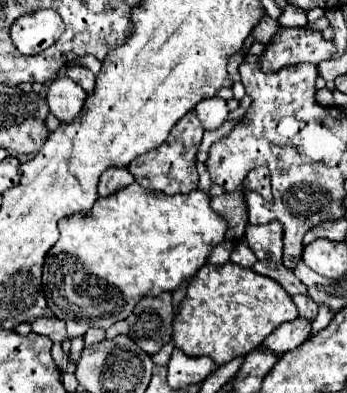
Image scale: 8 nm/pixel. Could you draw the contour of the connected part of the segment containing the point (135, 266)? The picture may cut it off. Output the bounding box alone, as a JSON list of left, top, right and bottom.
[43,183,227,339]

